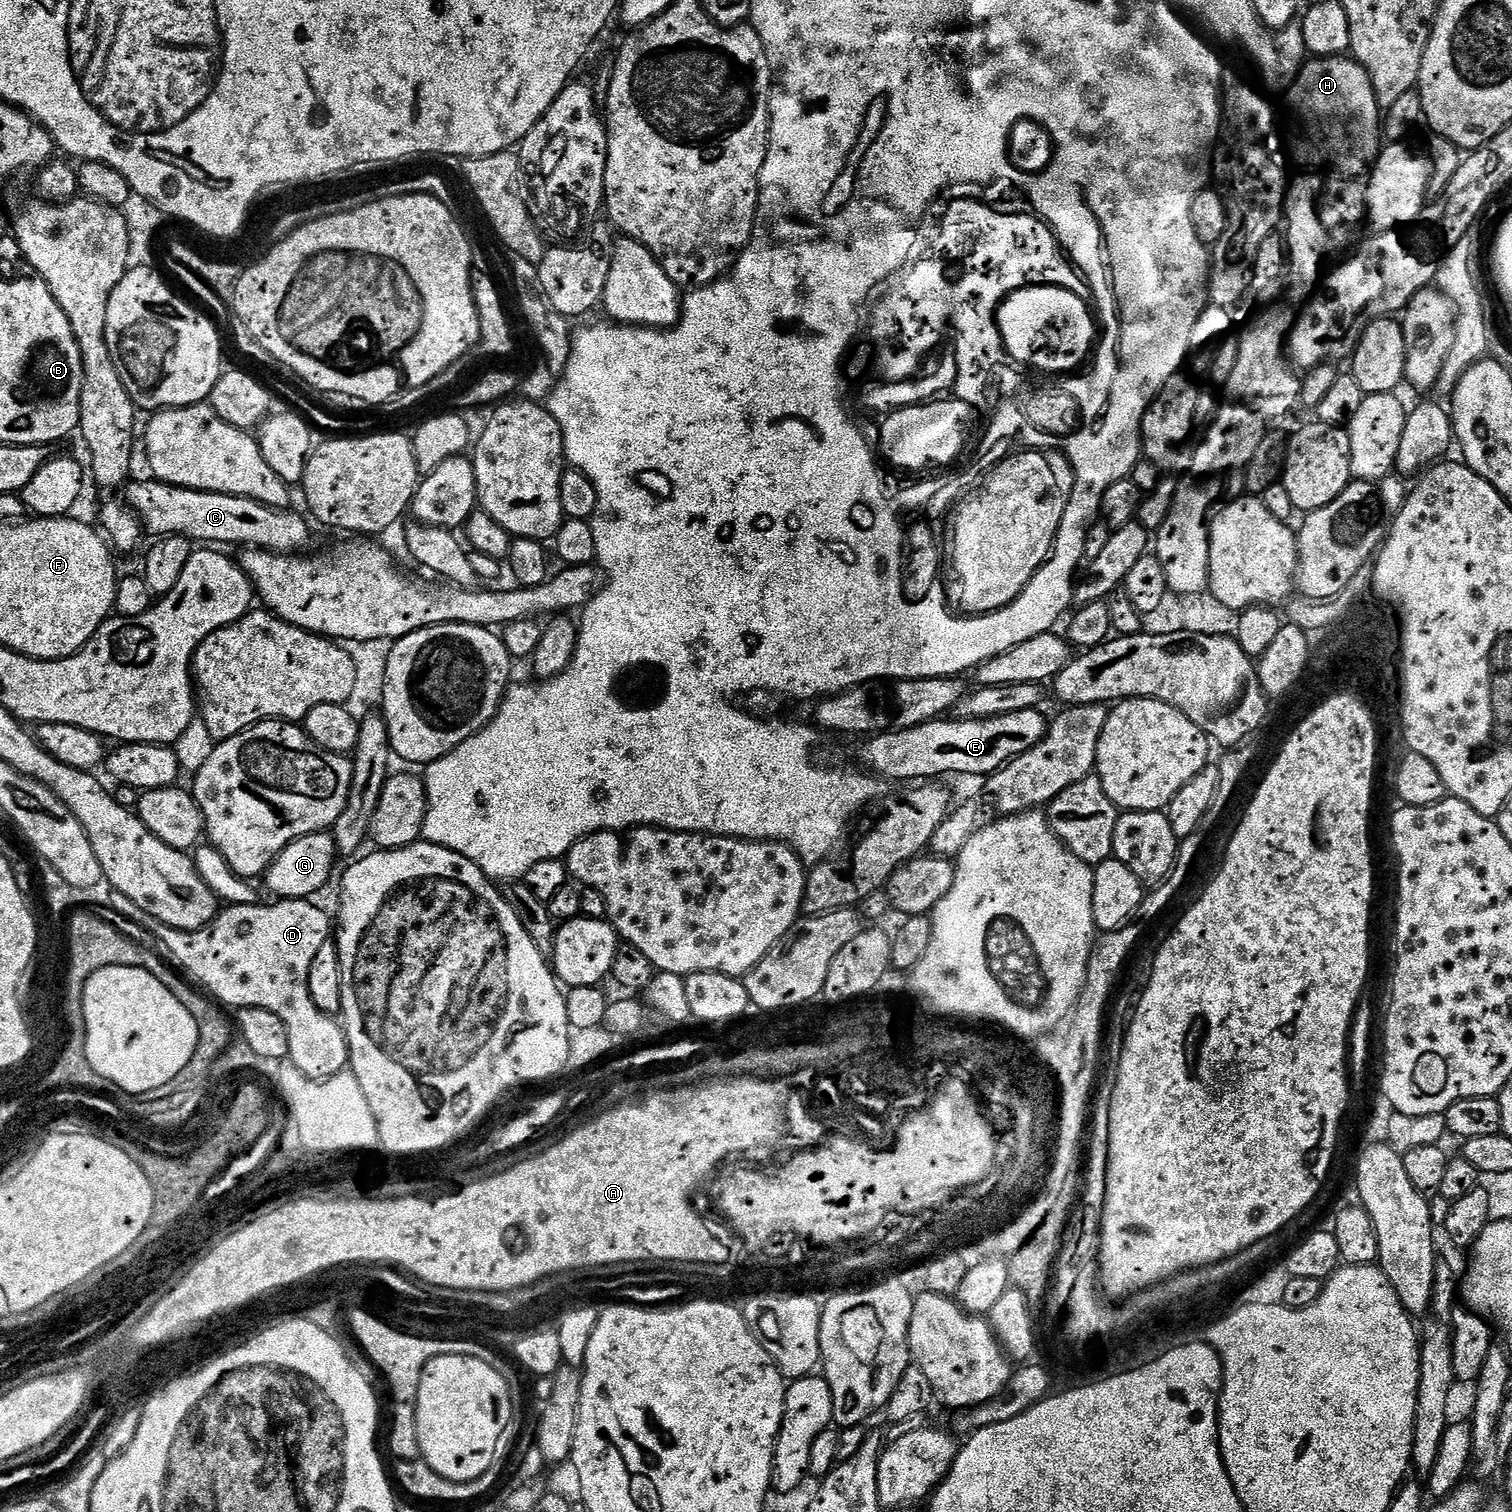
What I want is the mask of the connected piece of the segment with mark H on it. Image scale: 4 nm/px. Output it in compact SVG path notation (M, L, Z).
M1347 55L1321 56L1309 59L1291 84L1288 105L1284 108L1284 124L1292 143L1293 162L1305 164L1308 170L1331 170L1344 178L1363 177L1375 164L1382 147L1382 105L1372 89L1368 71Z

